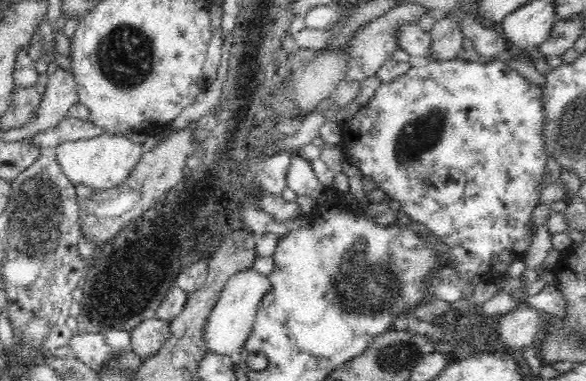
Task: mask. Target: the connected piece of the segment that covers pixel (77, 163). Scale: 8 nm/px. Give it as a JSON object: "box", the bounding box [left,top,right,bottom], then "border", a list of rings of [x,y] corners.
{"box":[54,135,144,192],"border":[[[103,135],[75,142],[63,142],[56,146],[54,151],[57,161],[61,163],[61,169],[73,185],[87,186],[95,192],[123,186],[122,182],[129,176],[144,153],[140,144],[121,135]]]}

